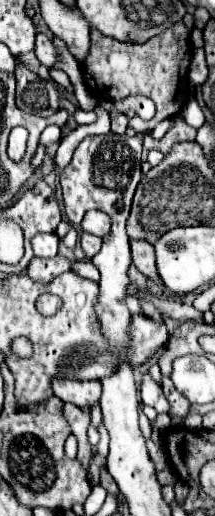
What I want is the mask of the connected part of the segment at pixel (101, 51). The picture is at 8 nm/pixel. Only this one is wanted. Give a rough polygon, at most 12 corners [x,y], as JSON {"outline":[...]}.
{"outline":[[184,22],[146,44],[92,28],[84,80],[98,100],[142,94],[156,116],[186,104]]}

